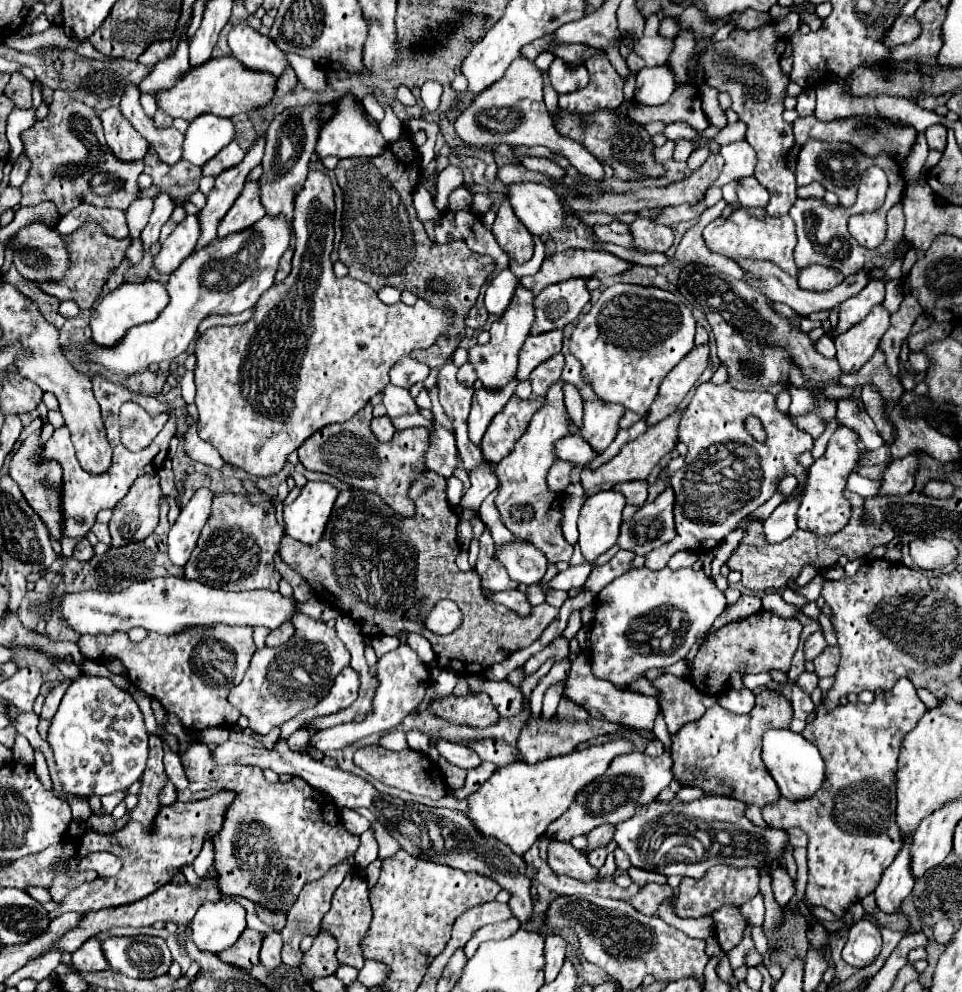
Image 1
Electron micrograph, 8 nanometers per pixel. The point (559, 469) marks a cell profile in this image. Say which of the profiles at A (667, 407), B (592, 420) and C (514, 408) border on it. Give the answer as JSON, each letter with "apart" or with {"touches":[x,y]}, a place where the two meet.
{"A":"apart","B":"apart","C":"apart"}

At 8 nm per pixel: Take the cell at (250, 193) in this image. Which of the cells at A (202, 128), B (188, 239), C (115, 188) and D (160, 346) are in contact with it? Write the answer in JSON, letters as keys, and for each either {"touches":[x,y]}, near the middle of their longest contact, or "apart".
{"A":"apart","B":"apart","C":"apart","D":{"touches":[241,230]}}

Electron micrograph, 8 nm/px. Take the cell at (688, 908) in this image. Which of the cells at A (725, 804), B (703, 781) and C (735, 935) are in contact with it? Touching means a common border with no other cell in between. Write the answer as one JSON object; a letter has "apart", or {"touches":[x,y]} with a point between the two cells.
{"A":{"touches":[722,865]},"B":"apart","C":{"touches":[723,905]}}

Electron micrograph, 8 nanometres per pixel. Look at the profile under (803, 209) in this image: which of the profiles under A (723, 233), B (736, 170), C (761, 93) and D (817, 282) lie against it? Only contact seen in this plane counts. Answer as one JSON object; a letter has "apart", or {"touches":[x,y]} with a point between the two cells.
{"A":{"touches":[796,242]},"B":"apart","C":{"touches":[792,206]},"D":{"touches":[825,266]}}

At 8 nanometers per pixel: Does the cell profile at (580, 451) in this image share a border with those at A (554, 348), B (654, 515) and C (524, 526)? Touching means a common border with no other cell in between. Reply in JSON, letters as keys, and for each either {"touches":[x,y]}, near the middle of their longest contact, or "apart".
{"A":"apart","B":"apart","C":{"touches":[556,442]}}

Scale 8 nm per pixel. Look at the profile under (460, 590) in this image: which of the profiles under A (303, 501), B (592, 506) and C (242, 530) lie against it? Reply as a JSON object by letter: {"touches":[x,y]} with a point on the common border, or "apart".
{"A":{"touches":[328,519]},"B":"apart","C":{"touches":[280,543]}}

